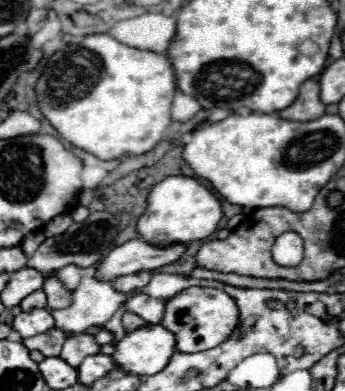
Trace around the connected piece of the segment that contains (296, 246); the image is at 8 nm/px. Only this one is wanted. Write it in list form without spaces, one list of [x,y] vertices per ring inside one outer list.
[[[284,232],[276,238],[274,246],[272,246],[272,258],[276,264],[280,266],[296,266],[300,264],[300,260],[304,252],[304,244],[302,238],[296,232]]]

